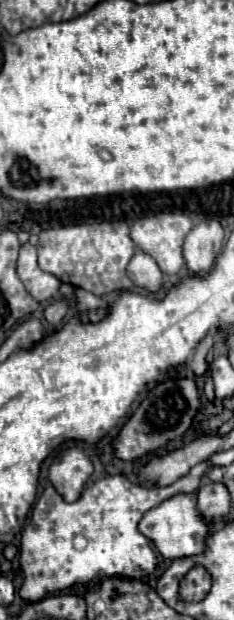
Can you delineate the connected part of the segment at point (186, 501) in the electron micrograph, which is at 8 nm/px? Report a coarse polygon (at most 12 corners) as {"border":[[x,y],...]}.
{"border":[[176,494],[144,514],[138,530],[164,558],[204,550],[208,524],[196,494]]}

